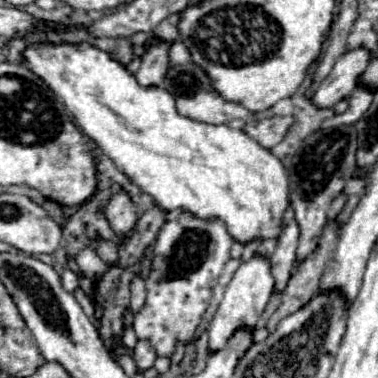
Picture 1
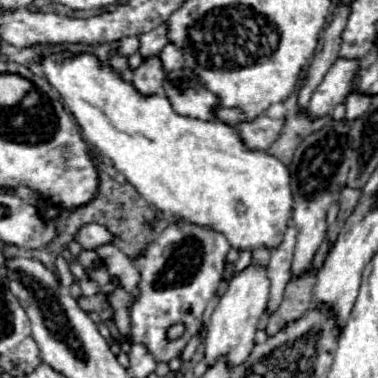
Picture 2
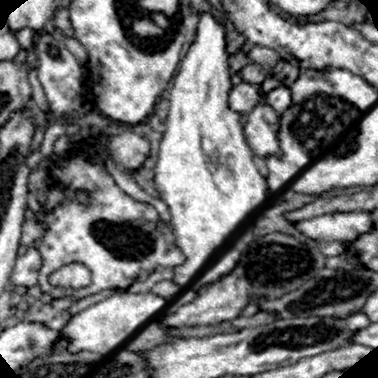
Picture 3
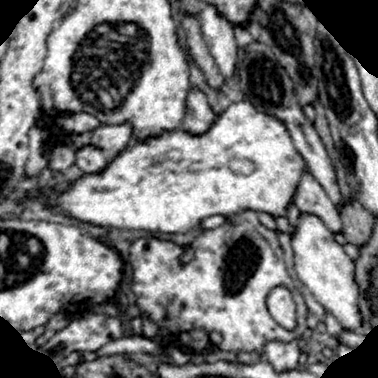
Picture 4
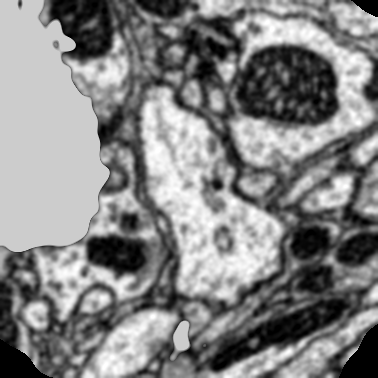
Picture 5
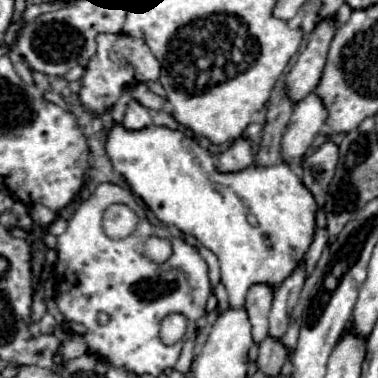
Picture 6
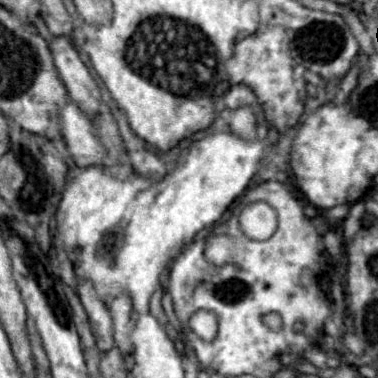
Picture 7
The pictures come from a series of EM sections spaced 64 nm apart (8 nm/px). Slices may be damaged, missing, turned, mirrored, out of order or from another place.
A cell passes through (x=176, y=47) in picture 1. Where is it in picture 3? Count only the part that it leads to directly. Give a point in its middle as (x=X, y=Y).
(x=278, y=98)

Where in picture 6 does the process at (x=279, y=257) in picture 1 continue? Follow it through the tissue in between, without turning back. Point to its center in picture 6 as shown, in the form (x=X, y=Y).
(x=260, y=298)

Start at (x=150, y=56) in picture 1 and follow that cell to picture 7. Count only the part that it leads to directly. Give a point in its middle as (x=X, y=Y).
(x=242, y=124)

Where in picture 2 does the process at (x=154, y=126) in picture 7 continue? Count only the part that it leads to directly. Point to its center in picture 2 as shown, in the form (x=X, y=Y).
(x=249, y=42)

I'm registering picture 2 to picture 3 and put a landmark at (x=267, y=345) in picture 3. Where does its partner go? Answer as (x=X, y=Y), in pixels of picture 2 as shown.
(x=365, y=226)

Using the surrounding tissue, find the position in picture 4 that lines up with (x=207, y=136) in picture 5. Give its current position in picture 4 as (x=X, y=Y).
(x=141, y=161)

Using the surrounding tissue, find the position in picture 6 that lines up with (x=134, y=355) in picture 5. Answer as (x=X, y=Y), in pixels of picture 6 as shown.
(x=234, y=358)

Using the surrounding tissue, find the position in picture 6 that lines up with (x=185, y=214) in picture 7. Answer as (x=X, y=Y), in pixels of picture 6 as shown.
(x=192, y=214)

